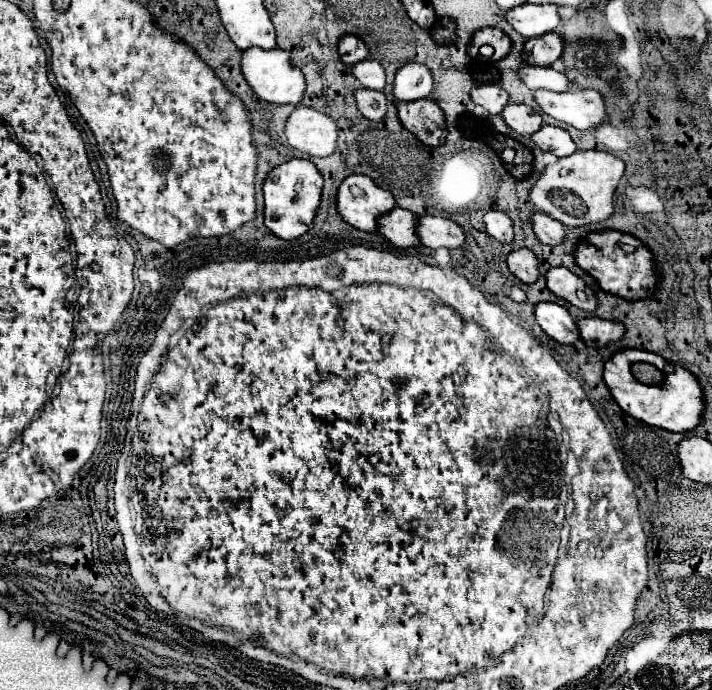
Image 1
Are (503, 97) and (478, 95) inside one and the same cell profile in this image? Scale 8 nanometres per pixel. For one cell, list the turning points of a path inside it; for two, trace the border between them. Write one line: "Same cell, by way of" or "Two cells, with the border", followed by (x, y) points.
Same cell, by way of (494, 103)

